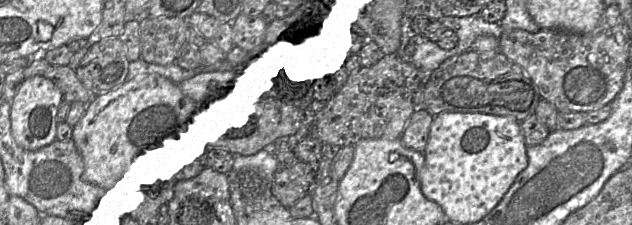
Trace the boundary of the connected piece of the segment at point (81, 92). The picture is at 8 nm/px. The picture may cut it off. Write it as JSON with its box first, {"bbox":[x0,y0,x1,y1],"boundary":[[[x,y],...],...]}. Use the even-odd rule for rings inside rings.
{"bbox":[44,66,93,104],"boundary":[[[50,66],[44,73],[44,77],[51,80],[61,91],[63,102],[81,102],[89,104],[93,96],[78,79],[75,70],[67,66]]]}

